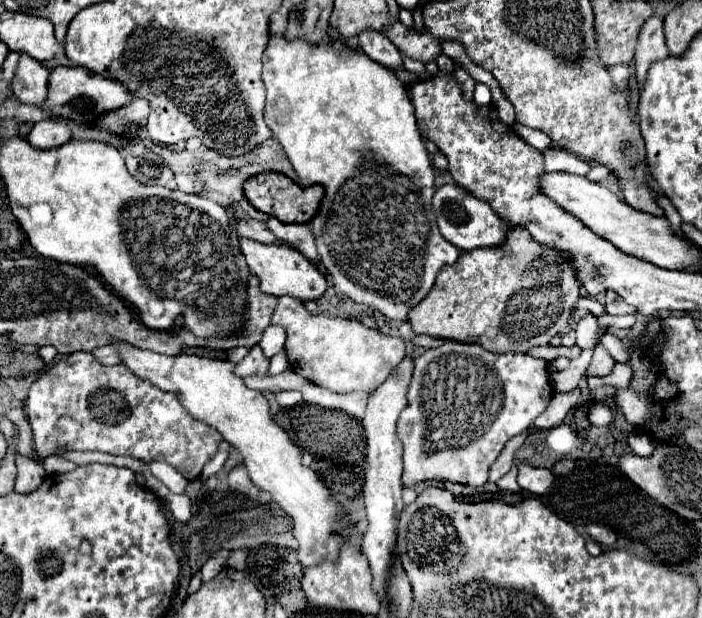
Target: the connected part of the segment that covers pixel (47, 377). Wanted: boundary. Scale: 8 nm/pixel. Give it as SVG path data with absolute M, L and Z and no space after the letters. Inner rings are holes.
M72 353L34 381L26 413L38 459L56 455L56 451L106 451L130 455L146 463L166 461L190 481L200 475L222 441L216 429L188 415L176 395L160 391L146 379L136 379L124 365L104 367L90 353ZM62 415L72 415L74 419L64 421Z

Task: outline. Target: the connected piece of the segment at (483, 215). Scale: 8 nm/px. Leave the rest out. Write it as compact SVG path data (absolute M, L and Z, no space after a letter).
M444 185L438 187L434 193L434 213L438 217L438 225L440 225L440 233L454 243L456 247L464 249L464 251L472 251L472 249L480 249L480 247L502 247L504 239L508 235L508 223L502 221L492 207L482 201L472 197L470 193L462 191L462 187L458 185Z

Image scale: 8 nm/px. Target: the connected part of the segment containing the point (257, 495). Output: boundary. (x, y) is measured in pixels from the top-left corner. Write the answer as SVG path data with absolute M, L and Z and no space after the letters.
M236 465L236 467L228 473L228 483L230 483L230 489L248 495L248 497L254 499L254 501L260 501L260 503L270 501L268 493L260 491L260 489L252 483L252 479L250 479L250 475L246 473L246 467L244 467L244 465Z

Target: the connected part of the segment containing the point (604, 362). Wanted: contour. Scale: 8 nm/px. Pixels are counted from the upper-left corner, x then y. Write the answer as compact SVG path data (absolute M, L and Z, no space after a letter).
M598 345L598 347L594 349L592 363L590 363L590 367L586 369L586 377L590 377L590 375L594 375L594 377L606 377L606 375L612 373L614 363L616 363L616 361L612 359L612 355L610 355L602 345Z

